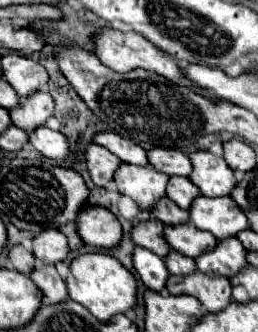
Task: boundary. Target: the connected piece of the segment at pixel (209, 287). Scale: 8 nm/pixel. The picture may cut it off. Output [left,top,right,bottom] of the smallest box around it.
[168,271,232,313]

